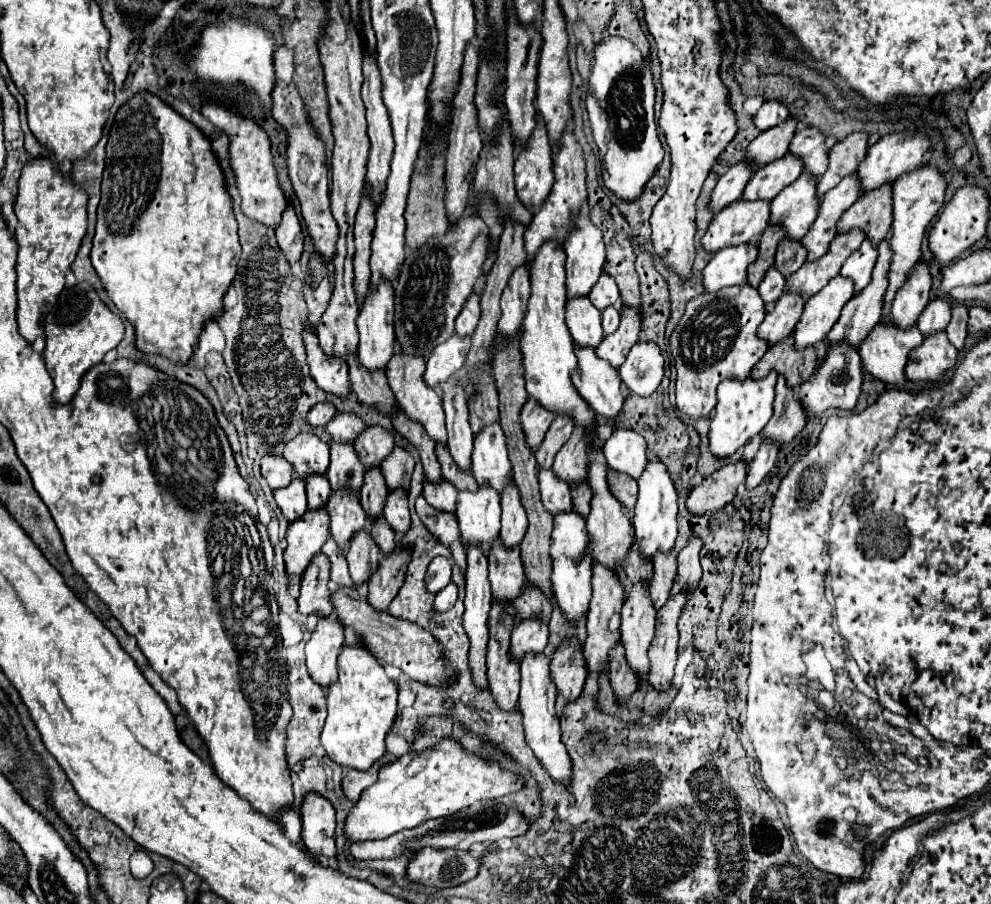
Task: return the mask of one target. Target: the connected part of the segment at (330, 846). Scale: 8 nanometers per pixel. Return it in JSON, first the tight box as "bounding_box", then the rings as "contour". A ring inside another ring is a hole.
{"bounding_box":[302,792,336,858],"contour":[[[310,792],[302,806],[302,840],[316,856],[336,858],[336,818],[332,804]]]}

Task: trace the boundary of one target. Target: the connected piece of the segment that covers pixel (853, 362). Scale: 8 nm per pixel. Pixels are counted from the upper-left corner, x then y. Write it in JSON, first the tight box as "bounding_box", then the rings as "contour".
{"bounding_box":[798,344,864,414],"contour":[[[832,344],[832,348],[828,348],[828,356],[822,360],[822,364],[810,376],[810,380],[798,386],[798,396],[800,400],[804,400],[802,404],[806,406],[808,414],[820,414],[830,408],[852,410],[860,396],[862,380],[864,380],[864,364],[860,360],[858,348],[852,348],[852,344]]]}

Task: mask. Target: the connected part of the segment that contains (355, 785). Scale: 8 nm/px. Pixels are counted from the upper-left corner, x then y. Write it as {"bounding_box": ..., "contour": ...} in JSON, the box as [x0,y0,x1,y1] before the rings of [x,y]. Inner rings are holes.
{"bounding_box":[342,752,394,800],"contour":[[[386,752],[380,760],[376,760],[376,766],[374,766],[374,768],[368,768],[368,772],[348,770],[346,776],[344,776],[344,780],[342,780],[342,788],[344,788],[346,796],[348,796],[350,800],[358,800],[360,794],[362,794],[368,786],[372,786],[372,784],[376,782],[376,776],[378,776],[380,766],[386,764],[386,762],[390,762],[390,760],[394,760],[394,756],[392,756],[390,752]]]}

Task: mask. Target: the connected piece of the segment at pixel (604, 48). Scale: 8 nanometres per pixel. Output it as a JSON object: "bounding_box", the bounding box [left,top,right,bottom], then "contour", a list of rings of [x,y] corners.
{"bounding_box":[586,36,664,202],"contour":[[[606,36],[594,46],[594,62],[588,76],[586,110],[594,142],[602,162],[604,188],[624,202],[638,200],[644,184],[654,176],[664,158],[664,148],[654,120],[656,84],[648,60],[626,38]]]}

